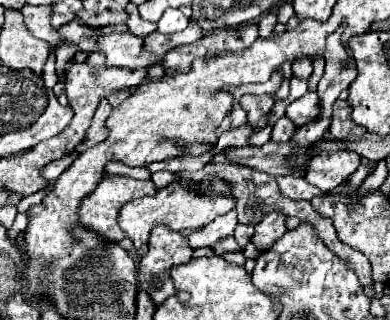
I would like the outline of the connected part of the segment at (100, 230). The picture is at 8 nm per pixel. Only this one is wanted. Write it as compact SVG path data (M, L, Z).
M108 175L100 181L100 187L96 187L88 197L84 197L84 201L80 203L80 209L78 209L78 217L80 217L80 223L86 227L86 229L92 229L96 231L96 235L108 239L108 241L120 241L124 239L124 233L118 229L118 223L116 223L116 215L120 211L120 207L132 199L138 199L138 197L144 197L144 195L154 195L156 193L156 187L154 183L148 179L148 181L138 181L138 179L132 179L132 177L122 177L122 175Z

